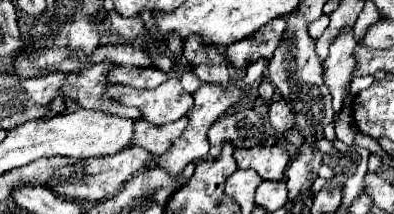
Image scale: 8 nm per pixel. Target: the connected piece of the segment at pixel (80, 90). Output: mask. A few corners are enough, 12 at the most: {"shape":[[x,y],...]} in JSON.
{"shape":[[105,59],[91,69],[71,73],[63,91],[83,109],[139,119],[135,107],[119,105],[103,93],[113,85]]}

